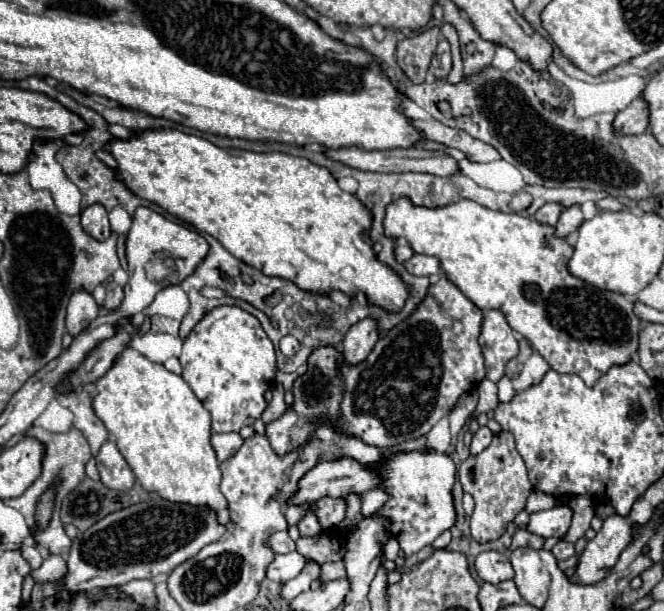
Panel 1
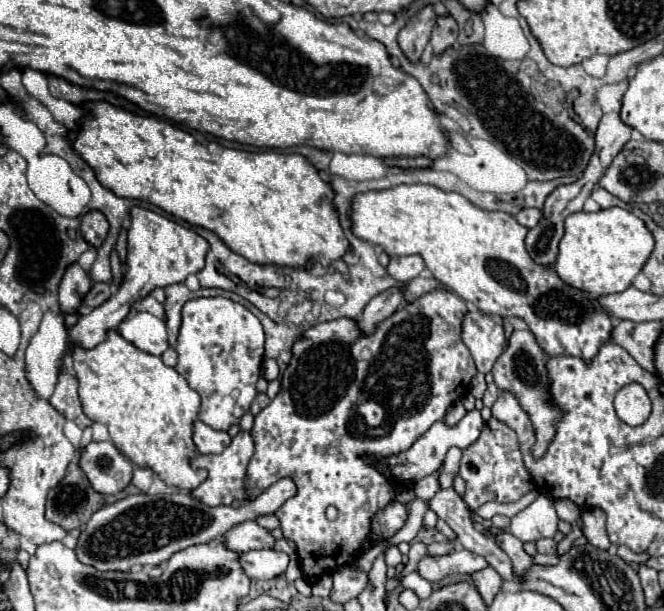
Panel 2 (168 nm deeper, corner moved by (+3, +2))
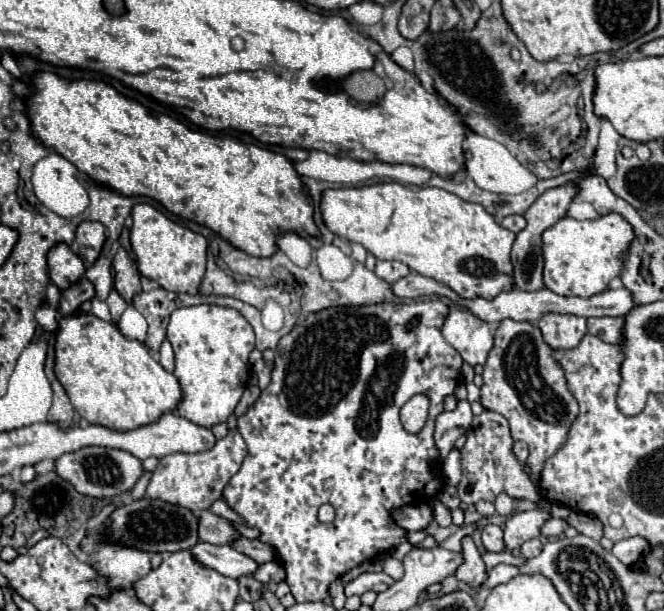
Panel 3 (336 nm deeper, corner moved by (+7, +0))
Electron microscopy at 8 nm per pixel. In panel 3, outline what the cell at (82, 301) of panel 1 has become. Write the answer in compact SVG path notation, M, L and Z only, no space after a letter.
M61 243L49 251L49 273L51 273L51 281L61 291L65 291L83 277L85 265L83 265L81 257L77 257L71 251L69 245Z

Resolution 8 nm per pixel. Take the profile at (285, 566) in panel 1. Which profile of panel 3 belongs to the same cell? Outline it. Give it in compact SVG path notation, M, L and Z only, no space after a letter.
M197 543L191 549L191 553L205 567L211 567L211 569L215 569L221 575L231 577L231 579L239 579L243 575L253 575L259 569L259 563L255 563L245 553L239 553L231 545Z

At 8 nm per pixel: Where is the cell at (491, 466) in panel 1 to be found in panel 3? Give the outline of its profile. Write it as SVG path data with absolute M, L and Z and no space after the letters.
M483 411L479 417L473 419L471 431L467 433L467 443L461 449L461 469L463 477L457 485L459 499L463 503L477 503L481 499L495 501L499 493L505 493L513 499L529 499L539 501L539 487L531 481L531 477L525 473L523 465L513 455L513 437L509 431L509 423L501 413L495 411Z

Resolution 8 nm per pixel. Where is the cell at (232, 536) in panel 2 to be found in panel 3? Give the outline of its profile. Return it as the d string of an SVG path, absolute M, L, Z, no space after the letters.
M211 511L201 513L201 529L199 529L199 537L207 543L213 545L231 545L233 541L237 541L241 537L241 533L233 527L231 521L213 515Z

